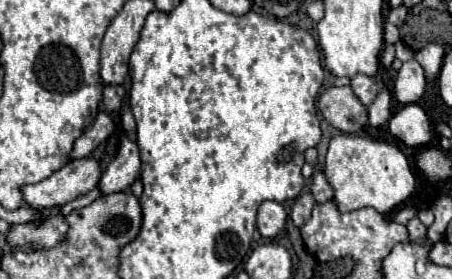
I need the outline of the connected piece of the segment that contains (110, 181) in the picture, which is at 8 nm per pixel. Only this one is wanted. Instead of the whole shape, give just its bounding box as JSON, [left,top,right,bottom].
[99,133,141,195]

